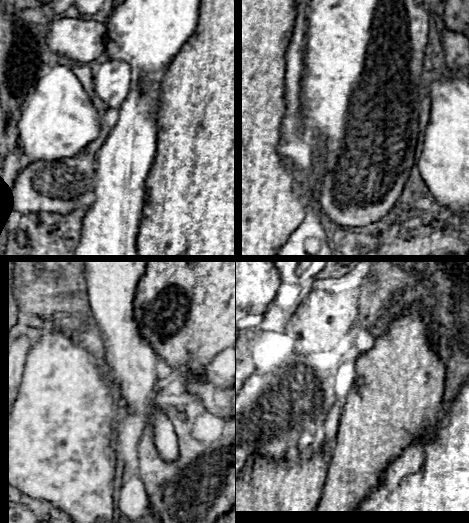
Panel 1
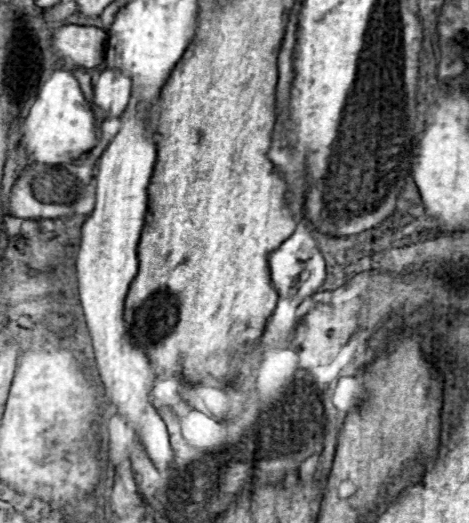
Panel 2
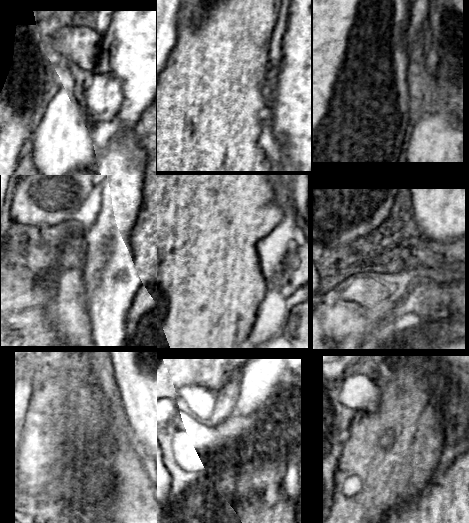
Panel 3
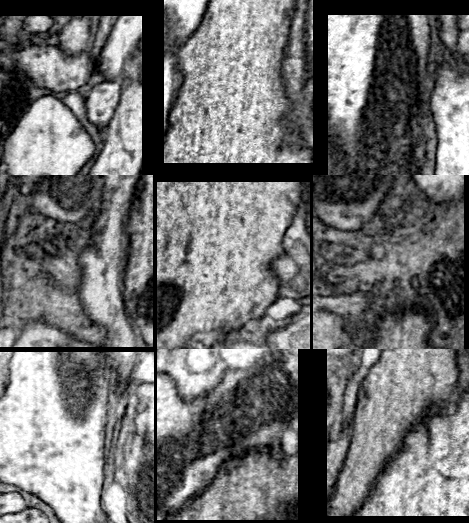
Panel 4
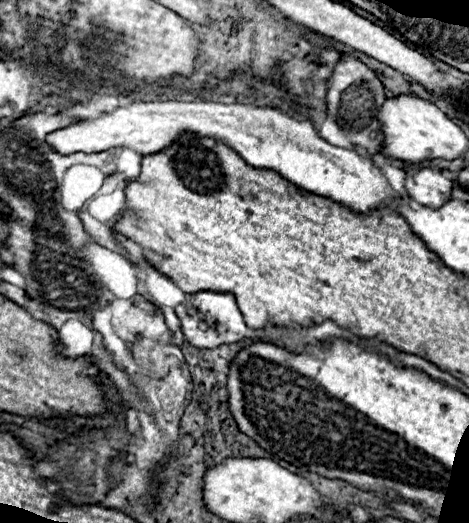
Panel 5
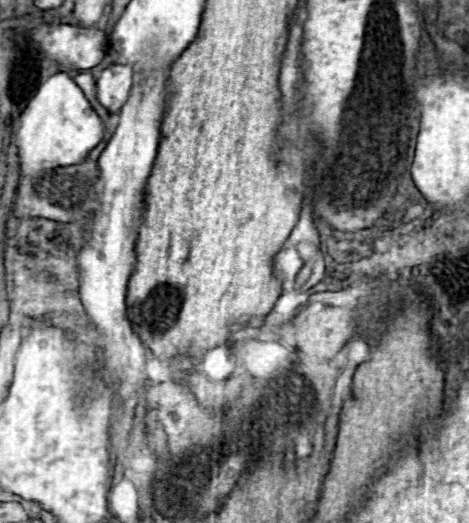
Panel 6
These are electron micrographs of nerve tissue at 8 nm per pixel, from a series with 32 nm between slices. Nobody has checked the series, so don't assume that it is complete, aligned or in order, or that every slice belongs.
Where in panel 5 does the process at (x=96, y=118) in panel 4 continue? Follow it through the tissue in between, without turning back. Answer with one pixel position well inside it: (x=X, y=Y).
(x=431, y=188)

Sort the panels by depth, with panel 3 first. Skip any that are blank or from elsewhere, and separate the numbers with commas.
3, 5, 2, 1, 6, 4

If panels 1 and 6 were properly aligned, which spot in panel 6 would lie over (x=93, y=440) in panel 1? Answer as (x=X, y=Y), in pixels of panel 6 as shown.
(x=84, y=440)

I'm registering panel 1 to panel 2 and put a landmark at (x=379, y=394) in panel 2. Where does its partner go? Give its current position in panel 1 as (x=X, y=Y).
(x=380, y=381)

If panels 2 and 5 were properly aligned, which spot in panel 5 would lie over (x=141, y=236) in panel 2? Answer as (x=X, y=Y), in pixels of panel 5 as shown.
(x=284, y=178)

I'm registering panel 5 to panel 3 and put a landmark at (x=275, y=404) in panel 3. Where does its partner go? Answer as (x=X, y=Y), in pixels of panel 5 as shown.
(x=81, y=279)

